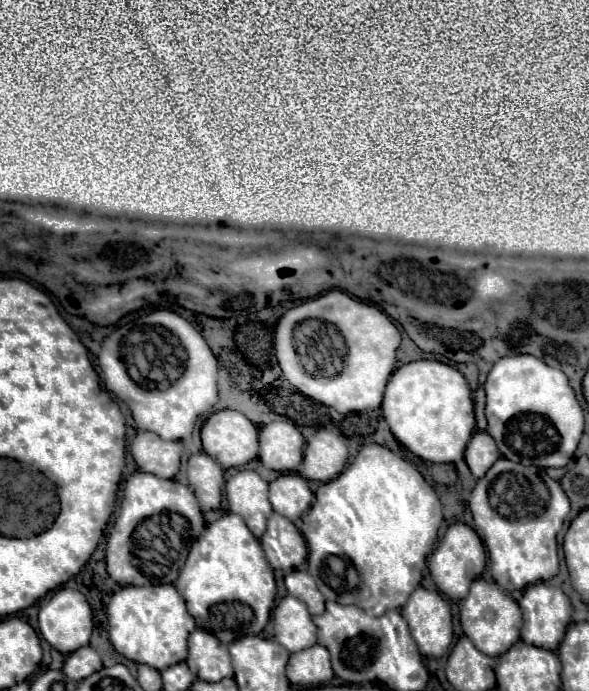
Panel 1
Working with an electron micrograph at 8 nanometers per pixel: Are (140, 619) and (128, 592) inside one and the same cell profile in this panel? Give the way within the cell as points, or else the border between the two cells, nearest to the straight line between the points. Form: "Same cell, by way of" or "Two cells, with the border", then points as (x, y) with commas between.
Same cell, by way of (140, 604)

